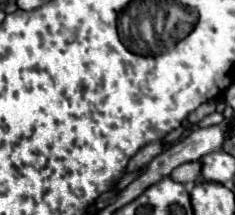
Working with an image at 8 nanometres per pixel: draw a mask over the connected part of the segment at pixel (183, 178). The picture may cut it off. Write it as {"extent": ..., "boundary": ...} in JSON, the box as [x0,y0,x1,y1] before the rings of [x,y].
{"extent":[170,158,200,186],"boundary":[[[200,158],[192,160],[192,162],[184,162],[180,164],[176,170],[172,170],[170,178],[180,182],[180,184],[188,184],[192,186],[198,180],[198,172],[200,172]]]}

